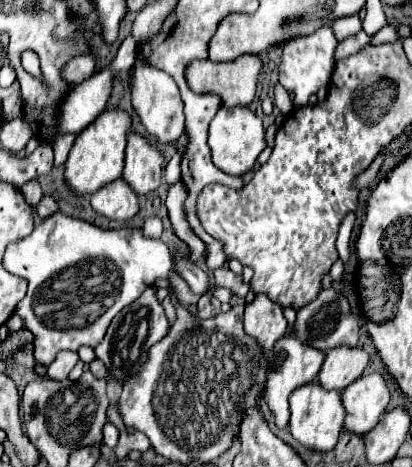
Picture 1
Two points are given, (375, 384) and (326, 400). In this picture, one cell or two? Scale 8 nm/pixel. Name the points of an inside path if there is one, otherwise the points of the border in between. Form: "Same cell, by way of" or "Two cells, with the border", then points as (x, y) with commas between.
Two cells, with the border (340, 392), (343, 407), (346, 411), (346, 415), (344, 418), (344, 430)

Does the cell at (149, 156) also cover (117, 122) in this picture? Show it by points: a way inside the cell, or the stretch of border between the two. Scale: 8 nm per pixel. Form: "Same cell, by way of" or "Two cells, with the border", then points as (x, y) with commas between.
Two cells, with the border (122, 178), (125, 162), (127, 135), (130, 133), (131, 130)

